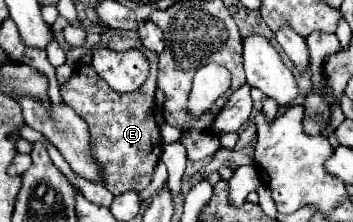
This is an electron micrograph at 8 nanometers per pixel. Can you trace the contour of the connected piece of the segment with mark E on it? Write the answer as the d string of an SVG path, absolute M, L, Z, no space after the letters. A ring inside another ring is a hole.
M114 36L108 47L117 52L124 52L131 48L139 48L151 62L149 80L135 92L119 94L113 92L89 64L75 68L73 76L61 86L63 100L71 106L81 118L87 120L93 154L97 162L105 170L105 186L109 192L123 194L125 190L143 190L149 186L153 178L153 170L161 158L163 142L159 134L159 126L155 122L155 90L157 90L157 72L159 72L159 56L151 56L149 50L141 44L139 38Z

